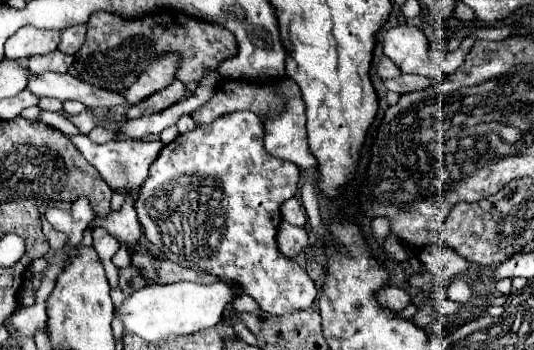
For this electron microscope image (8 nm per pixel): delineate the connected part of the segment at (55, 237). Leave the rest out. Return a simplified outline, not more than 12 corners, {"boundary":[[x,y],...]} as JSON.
{"boundary":[[45,214],[40,219],[44,234],[50,246],[66,246],[66,236],[54,230],[50,222],[46,222]]}

